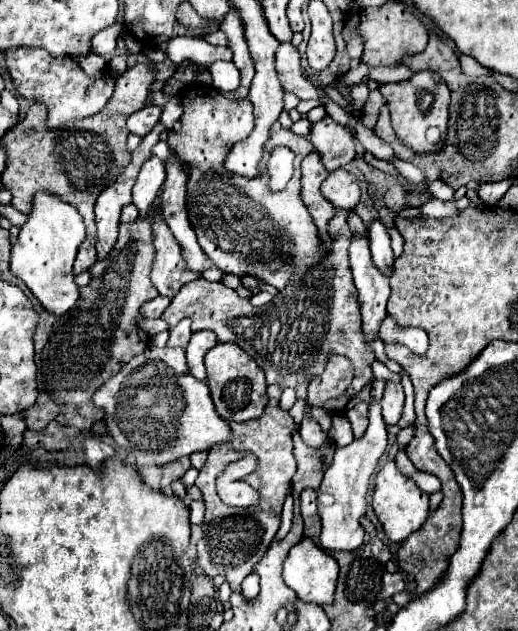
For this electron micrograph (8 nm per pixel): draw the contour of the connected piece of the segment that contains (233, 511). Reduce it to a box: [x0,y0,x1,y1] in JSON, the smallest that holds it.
[195,386,297,592]

